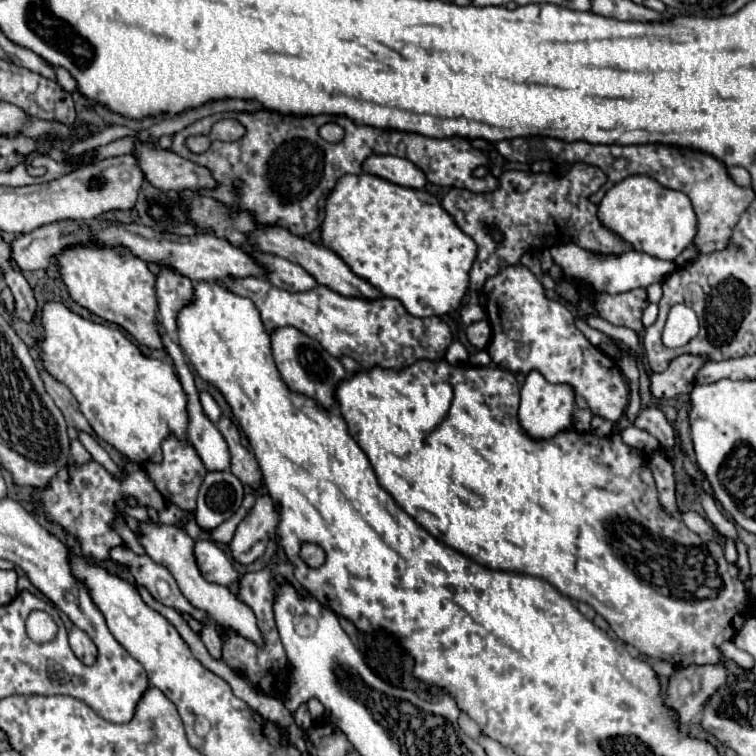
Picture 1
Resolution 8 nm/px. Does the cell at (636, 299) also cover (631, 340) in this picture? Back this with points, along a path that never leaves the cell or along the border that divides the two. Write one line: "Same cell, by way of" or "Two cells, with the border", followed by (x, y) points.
Two cells, with the border (597, 315), (598, 317), (601, 317), (603, 320), (606, 320), (611, 324), (615, 324), (615, 326), (627, 326), (627, 328), (632, 328), (638, 334)

